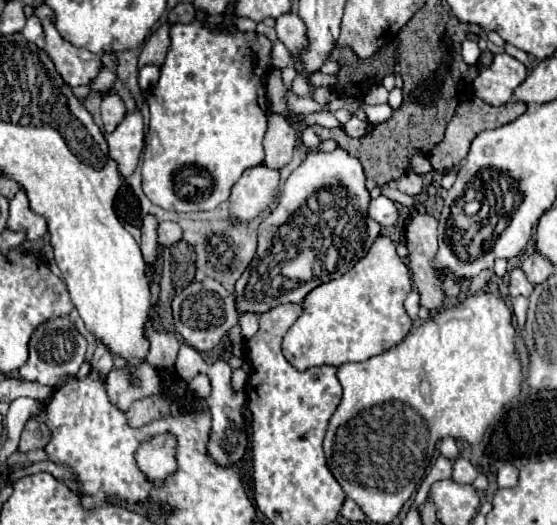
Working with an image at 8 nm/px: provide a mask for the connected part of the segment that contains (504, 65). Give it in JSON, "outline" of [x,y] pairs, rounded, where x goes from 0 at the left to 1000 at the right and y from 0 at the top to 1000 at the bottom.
{"outline":[[[908,99],[890,103],[887,118],[851,152],[851,179],[880,202],[901,202],[941,156],[944,141],[944,126],[934,114],[912,107]]]}

